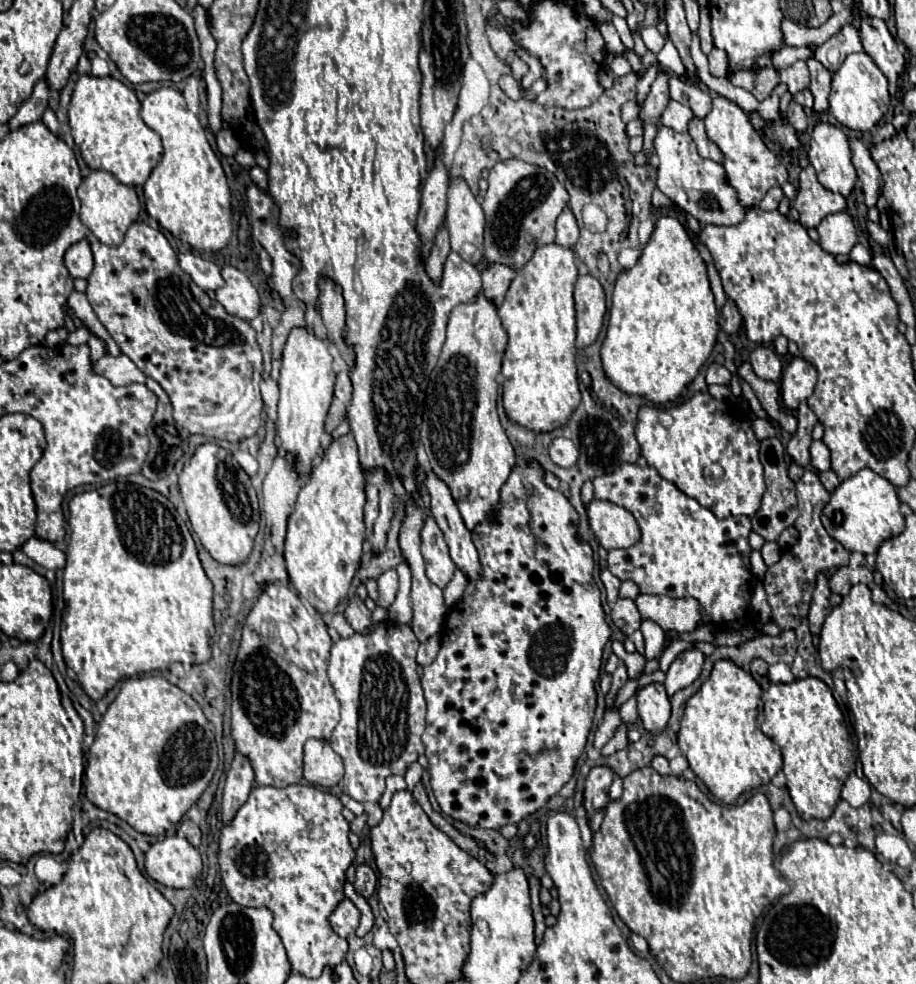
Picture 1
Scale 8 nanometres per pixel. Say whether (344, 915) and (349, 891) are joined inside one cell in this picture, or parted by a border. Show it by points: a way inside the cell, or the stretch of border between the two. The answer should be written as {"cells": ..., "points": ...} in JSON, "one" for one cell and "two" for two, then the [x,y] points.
{"cells":"two","points":[[346,898],[350,899],[356,905],[357,909],[359,909],[361,914],[360,923],[358,925],[358,928],[356,929],[355,934]]}

